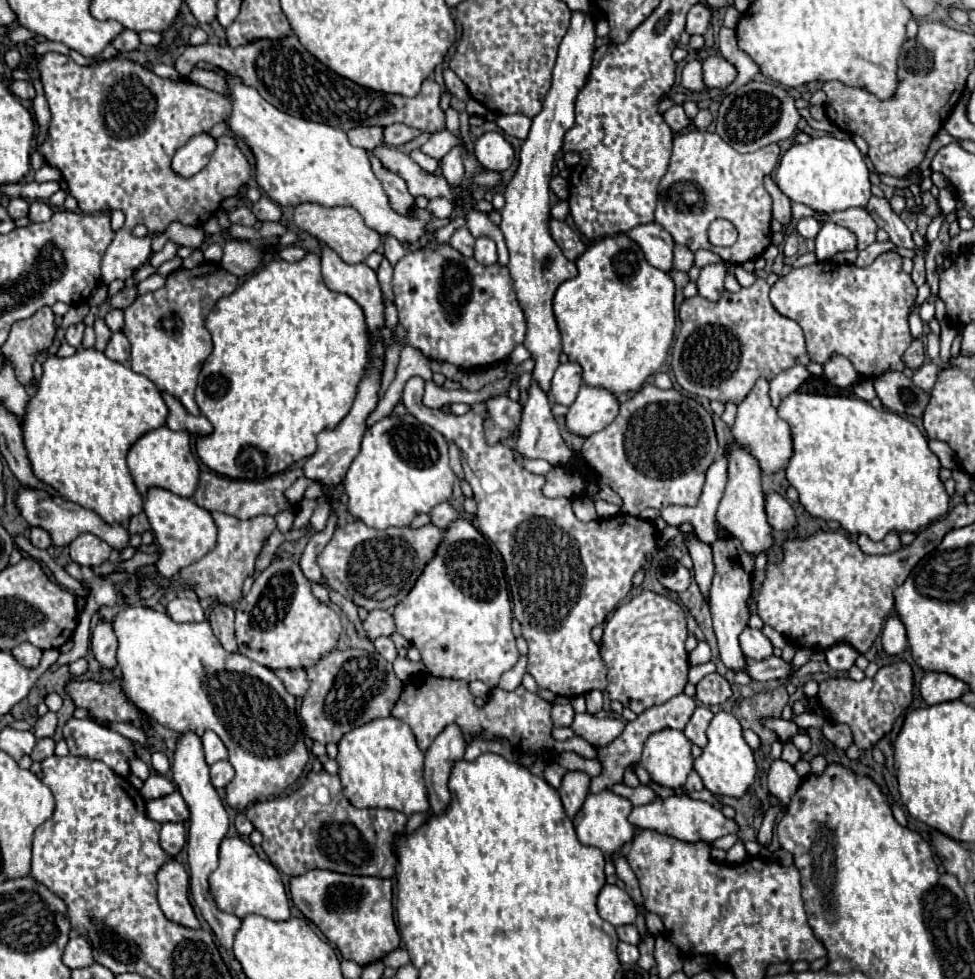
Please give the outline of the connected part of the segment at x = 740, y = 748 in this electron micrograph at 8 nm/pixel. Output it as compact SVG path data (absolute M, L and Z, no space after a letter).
M721 710L713 716L713 720L707 728L707 746L703 748L703 754L699 758L695 758L693 770L697 770L705 788L709 792L713 792L715 796L739 798L753 784L755 772L757 772L753 750L747 746L747 742L743 738L743 728L733 714Z

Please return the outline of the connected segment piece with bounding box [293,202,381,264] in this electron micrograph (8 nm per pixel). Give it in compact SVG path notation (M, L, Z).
M305 202L305 204L299 204L293 212L293 222L309 232L311 236L315 236L319 242L325 242L331 250L335 250L343 262L347 264L357 264L357 262L365 262L365 258L375 252L381 244L381 236L379 232L375 232L373 228L369 228L361 214L355 210L355 208L349 208L349 206L337 206L337 208L325 208L325 206L319 206L319 204L311 204L311 202Z

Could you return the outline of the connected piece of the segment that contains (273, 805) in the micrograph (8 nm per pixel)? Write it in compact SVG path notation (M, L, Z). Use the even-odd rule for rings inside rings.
M325 770L309 772L301 788L289 796L257 802L245 810L251 824L263 834L263 850L271 864L287 876L301 876L313 868L331 870L351 876L375 876L393 878L395 876L395 854L391 842L395 836L405 832L407 816L397 810L365 808L357 810L343 796L339 776ZM319 786L327 786L331 794L329 804L319 804L313 792Z

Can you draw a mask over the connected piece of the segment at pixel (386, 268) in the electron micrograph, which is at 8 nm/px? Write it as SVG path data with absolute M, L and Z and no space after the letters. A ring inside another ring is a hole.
M383 258L383 260L381 260L381 264L379 264L379 270L377 270L377 278L379 278L379 284L381 284L383 299L393 302L393 266L391 266L391 264L389 264L385 258Z

